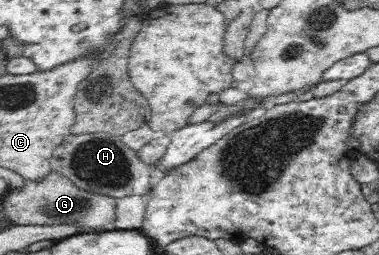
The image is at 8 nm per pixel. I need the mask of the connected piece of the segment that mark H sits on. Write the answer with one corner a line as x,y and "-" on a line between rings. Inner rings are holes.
106,132
93,134
70,134
55,148
51,159
52,170
63,174
80,189
108,197
123,198
131,195
149,194
150,173
148,165
140,160
137,152
131,150
120,136

